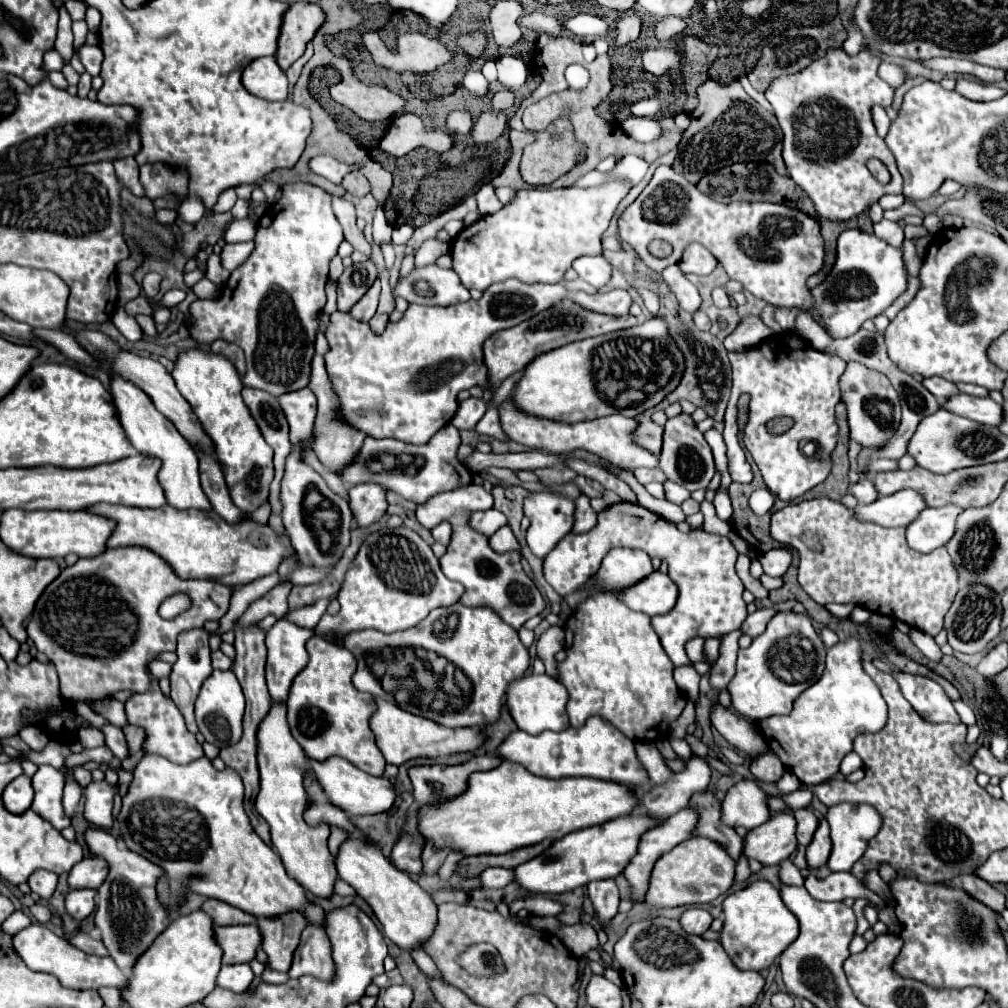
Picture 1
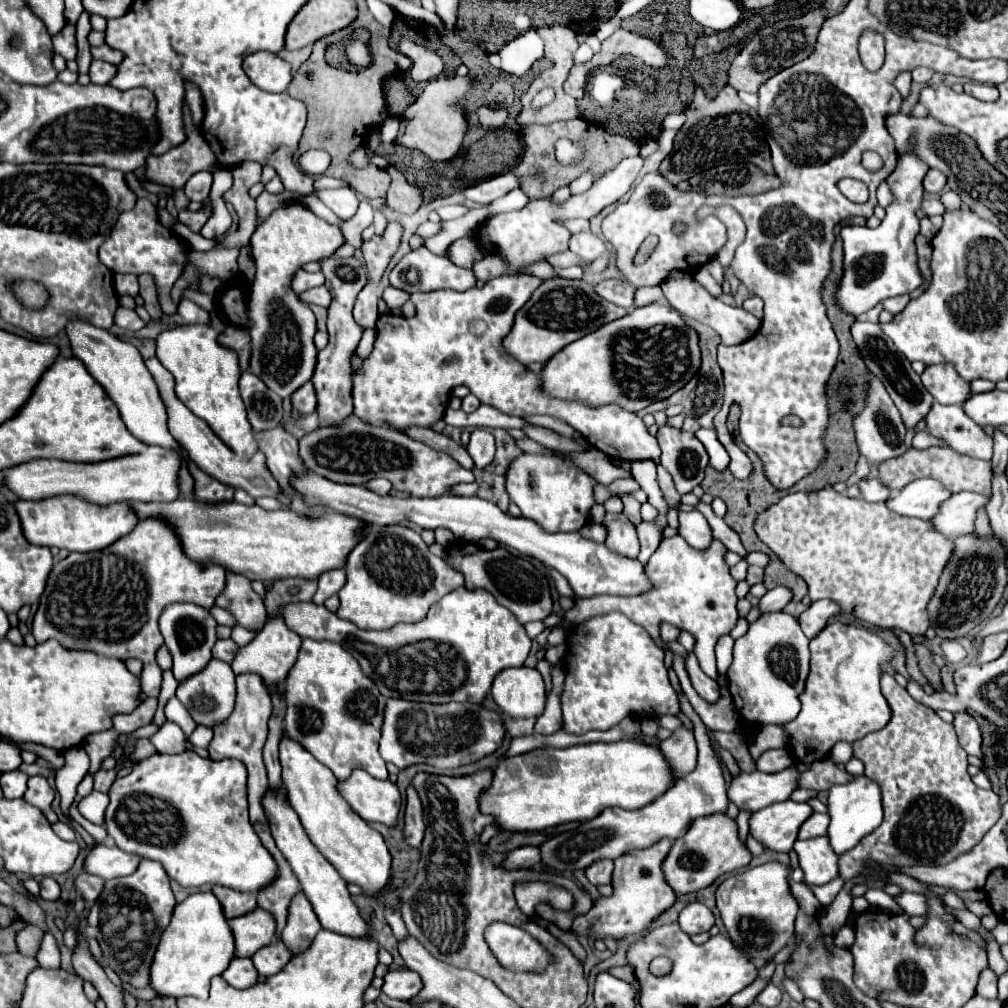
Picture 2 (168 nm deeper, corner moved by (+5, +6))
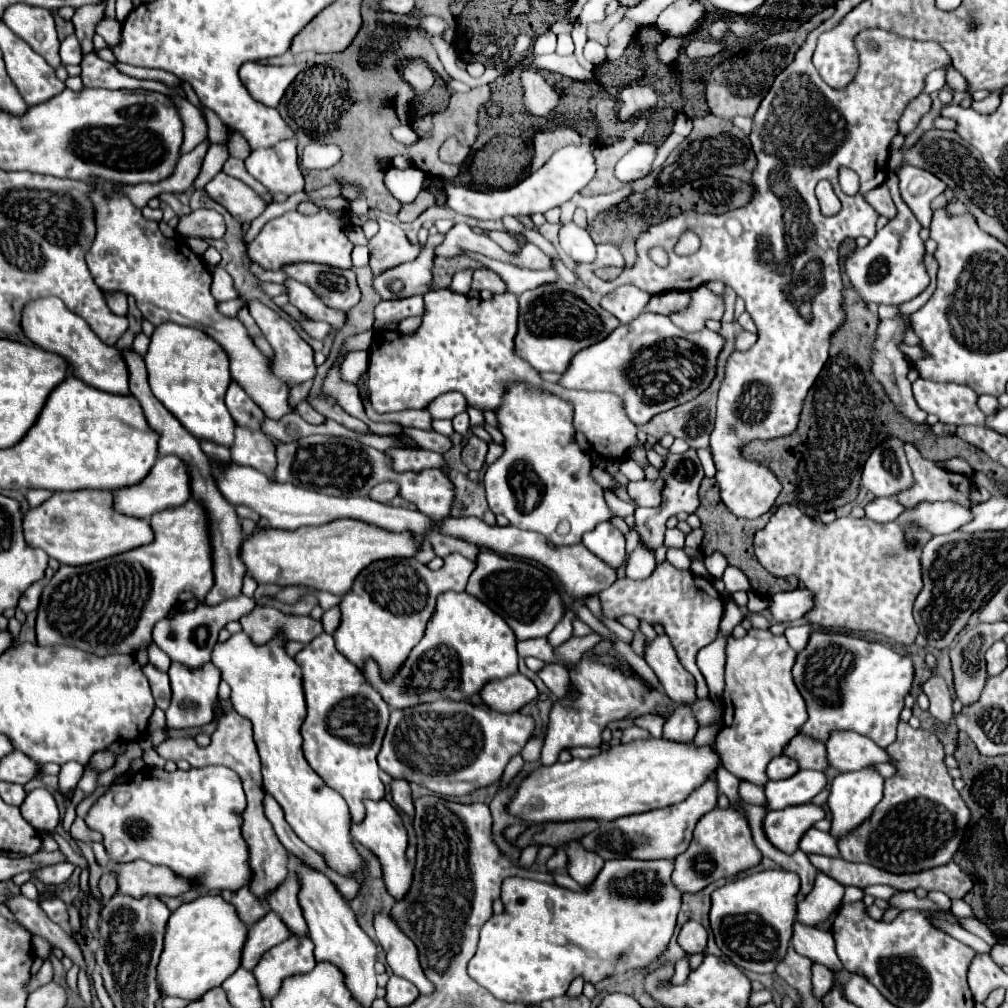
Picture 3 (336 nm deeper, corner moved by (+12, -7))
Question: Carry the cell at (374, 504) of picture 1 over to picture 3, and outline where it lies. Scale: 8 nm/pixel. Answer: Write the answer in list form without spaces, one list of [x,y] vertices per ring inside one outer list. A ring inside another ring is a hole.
[[[382,482],[370,490],[370,498],[378,500],[382,504],[390,502],[394,496],[398,496],[398,484],[396,482]]]

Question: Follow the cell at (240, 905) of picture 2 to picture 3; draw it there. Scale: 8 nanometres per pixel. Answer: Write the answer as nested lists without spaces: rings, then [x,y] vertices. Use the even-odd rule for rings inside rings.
[[[242,886],[238,892],[224,890],[222,896],[224,896],[224,900],[228,900],[230,904],[236,906],[238,916],[240,916],[248,926],[252,926],[254,922],[258,922],[262,916],[268,914],[268,906],[266,906],[258,896],[254,896],[248,886]]]

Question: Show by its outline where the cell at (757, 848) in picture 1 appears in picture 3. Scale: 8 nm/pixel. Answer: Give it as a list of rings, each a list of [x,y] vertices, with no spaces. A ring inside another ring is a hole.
[[[812,802],[788,806],[782,810],[770,810],[764,820],[766,836],[778,850],[794,852],[798,850],[798,842],[804,836],[804,832],[824,816],[826,816],[824,808]]]

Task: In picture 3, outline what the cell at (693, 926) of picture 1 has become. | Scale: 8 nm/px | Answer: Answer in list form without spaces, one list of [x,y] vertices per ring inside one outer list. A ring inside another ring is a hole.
[[[686,922],[678,934],[678,944],[688,952],[688,954],[698,954],[706,950],[706,930],[700,922]]]

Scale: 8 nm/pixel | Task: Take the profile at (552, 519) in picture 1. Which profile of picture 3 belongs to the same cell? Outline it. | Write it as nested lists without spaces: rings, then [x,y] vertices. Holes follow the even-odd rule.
[[[510,382],[502,404],[496,408],[498,428],[504,434],[502,456],[488,466],[484,474],[486,500],[490,510],[498,516],[506,516],[512,526],[532,530],[546,536],[552,544],[580,544],[582,536],[596,528],[596,524],[614,518],[612,510],[604,500],[602,486],[592,478],[592,460],[576,442],[574,430],[574,408],[570,402],[544,392],[532,384]]]

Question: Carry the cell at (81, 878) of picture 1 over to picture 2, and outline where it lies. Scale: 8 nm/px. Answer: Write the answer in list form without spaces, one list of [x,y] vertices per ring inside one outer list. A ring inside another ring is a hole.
[[[97,845],[83,861],[83,871],[89,875],[97,875],[103,879],[115,879],[131,875],[141,861],[139,855],[131,855],[121,851],[119,847]]]

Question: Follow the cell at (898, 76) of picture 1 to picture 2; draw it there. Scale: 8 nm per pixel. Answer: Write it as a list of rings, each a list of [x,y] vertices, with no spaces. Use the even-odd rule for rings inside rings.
[[[909,71],[899,73],[897,79],[895,79],[895,87],[897,87],[897,91],[899,91],[903,97],[909,95],[909,85],[911,85],[911,73],[909,73]]]

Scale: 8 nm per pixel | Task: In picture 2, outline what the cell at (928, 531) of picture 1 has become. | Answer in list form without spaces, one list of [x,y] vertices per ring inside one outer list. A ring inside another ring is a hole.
[[[953,493],[939,507],[939,513],[931,519],[935,531],[945,535],[947,539],[957,539],[959,535],[967,535],[973,531],[973,519],[977,507],[987,505],[989,497],[977,493]]]

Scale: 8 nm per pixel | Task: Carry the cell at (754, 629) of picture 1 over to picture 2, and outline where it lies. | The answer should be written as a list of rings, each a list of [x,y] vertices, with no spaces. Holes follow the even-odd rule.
[[[777,587],[777,589],[771,589],[767,591],[761,601],[759,601],[759,611],[765,615],[765,613],[773,613],[773,611],[783,611],[783,607],[791,601],[791,595],[789,595],[789,589],[785,587]]]

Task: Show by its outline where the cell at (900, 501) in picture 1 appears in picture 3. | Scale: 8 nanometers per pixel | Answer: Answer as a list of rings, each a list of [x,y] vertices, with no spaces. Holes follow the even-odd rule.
[[[956,502],[918,504],[918,508],[910,508],[898,518],[900,524],[906,524],[910,520],[922,524],[934,536],[950,534],[950,532],[956,532],[958,528],[966,526],[972,520],[972,510],[970,510],[970,506],[962,506]]]

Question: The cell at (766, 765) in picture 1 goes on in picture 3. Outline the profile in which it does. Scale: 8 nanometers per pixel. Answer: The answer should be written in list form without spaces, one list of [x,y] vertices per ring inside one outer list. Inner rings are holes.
[[[778,756],[778,758],[774,758],[768,764],[766,772],[768,772],[770,780],[782,780],[782,778],[794,776],[798,770],[800,770],[800,766],[798,766],[798,762],[794,758],[790,758],[790,756]]]

